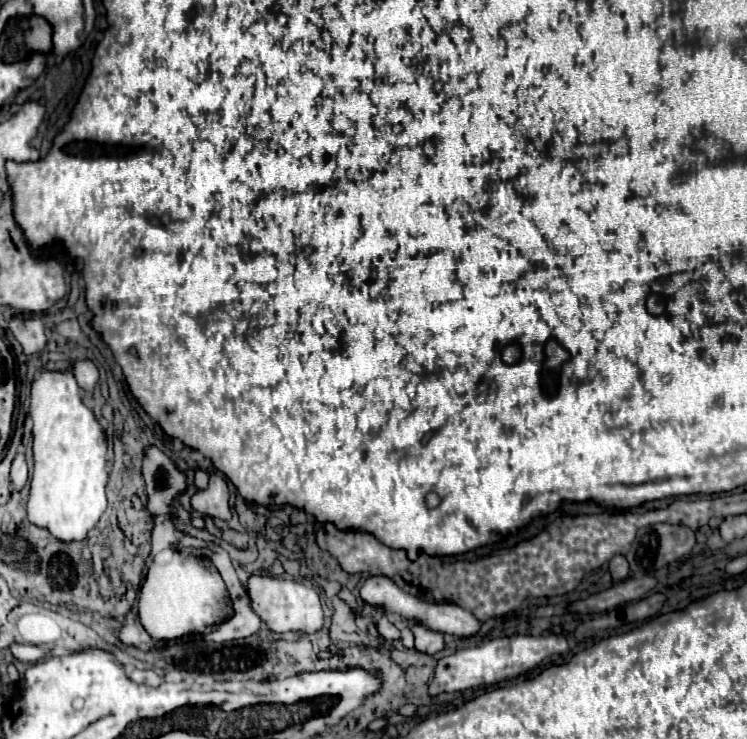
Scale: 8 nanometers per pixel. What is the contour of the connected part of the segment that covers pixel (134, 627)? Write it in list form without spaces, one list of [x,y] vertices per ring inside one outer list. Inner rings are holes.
[[[130,612],[124,622],[122,622],[122,628],[118,632],[118,638],[124,642],[124,644],[130,644],[130,646],[138,646],[138,648],[152,648],[152,640],[150,636],[146,634],[146,630],[140,626],[140,622],[136,620],[136,616]]]

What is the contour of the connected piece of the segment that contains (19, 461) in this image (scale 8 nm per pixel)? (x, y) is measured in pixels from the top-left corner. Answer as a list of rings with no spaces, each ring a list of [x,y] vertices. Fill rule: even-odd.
[[[18,454],[18,456],[14,458],[14,462],[12,462],[12,480],[14,480],[14,484],[16,484],[18,490],[24,486],[26,476],[28,476],[26,458],[24,458],[24,454]]]

